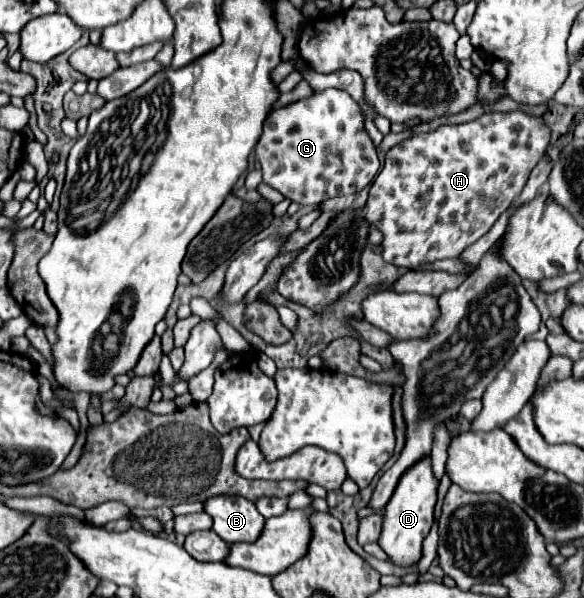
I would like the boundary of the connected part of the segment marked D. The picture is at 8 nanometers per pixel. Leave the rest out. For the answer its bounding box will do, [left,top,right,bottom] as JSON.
[378,456,440,566]

